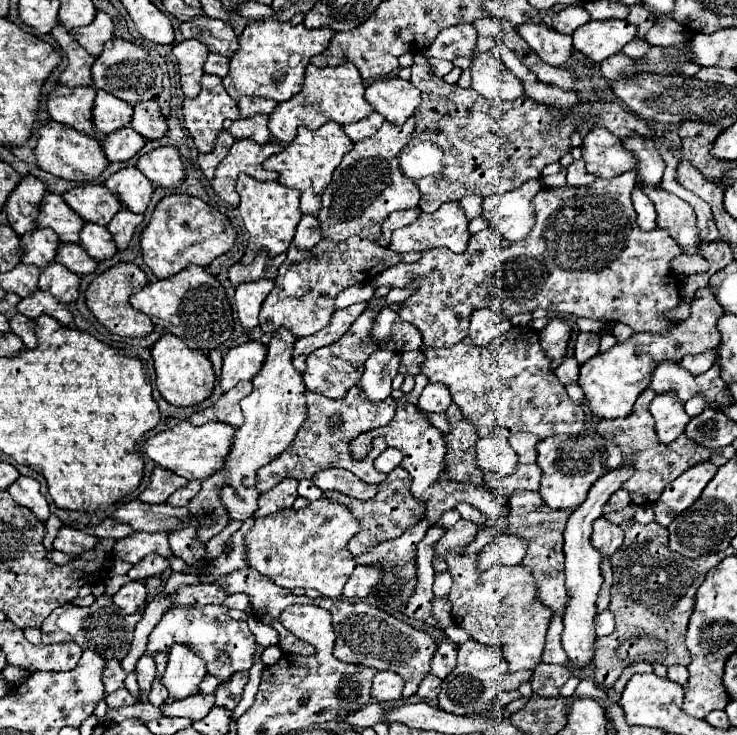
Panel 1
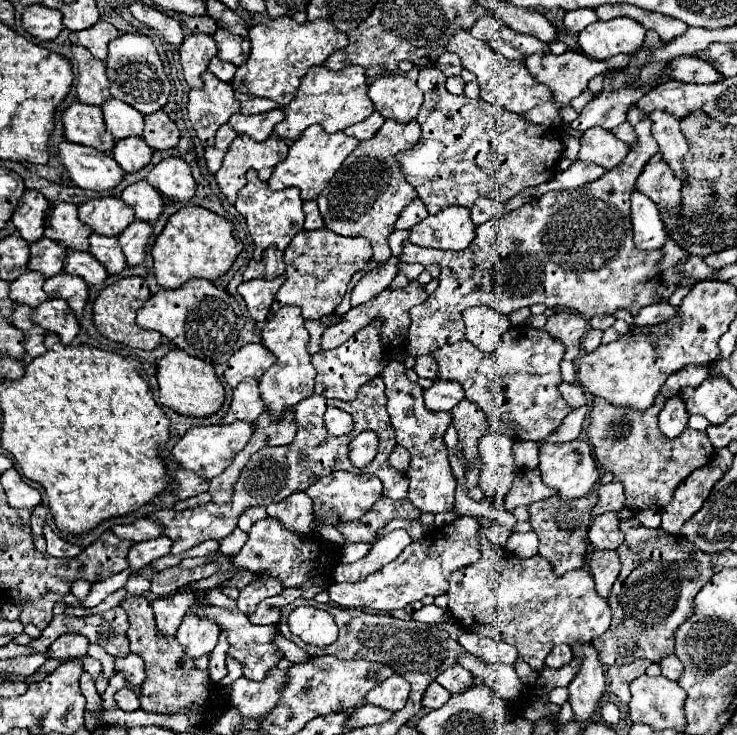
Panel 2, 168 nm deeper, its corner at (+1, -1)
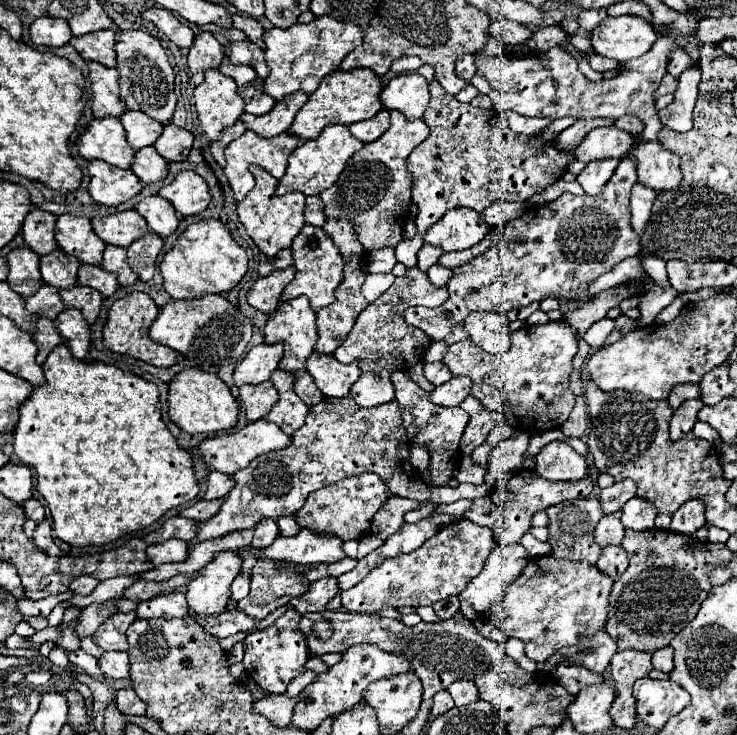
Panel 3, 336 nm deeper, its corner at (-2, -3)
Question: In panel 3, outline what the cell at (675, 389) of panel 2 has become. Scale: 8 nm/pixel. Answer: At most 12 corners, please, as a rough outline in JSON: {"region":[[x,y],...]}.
{"region":[[698,383],[676,385],[668,397],[672,409],[688,399],[700,399]]}

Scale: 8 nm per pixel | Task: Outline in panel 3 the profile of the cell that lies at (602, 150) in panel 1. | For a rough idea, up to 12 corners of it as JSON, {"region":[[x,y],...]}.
{"region":[[616,127],[594,129],[574,149],[584,163],[622,159],[632,135]]}

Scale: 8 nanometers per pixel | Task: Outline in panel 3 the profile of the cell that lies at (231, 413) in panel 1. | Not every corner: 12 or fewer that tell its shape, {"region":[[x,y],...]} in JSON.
{"region":[[270,381],[242,385],[246,421],[268,415],[278,393]]}

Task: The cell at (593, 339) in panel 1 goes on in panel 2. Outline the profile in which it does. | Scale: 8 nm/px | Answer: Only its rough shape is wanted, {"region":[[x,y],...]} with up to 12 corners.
{"region":[[589,329],[583,349],[591,353],[601,345],[603,331]]}

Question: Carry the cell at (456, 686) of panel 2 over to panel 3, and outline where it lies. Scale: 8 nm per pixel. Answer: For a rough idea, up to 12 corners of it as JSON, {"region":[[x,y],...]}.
{"region":[[468,679],[448,685],[456,707],[478,701],[478,687]]}

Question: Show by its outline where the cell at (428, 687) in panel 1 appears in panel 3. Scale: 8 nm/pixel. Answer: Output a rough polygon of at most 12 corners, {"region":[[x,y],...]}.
{"region":[[448,691],[434,695],[432,717],[438,717],[454,707]]}

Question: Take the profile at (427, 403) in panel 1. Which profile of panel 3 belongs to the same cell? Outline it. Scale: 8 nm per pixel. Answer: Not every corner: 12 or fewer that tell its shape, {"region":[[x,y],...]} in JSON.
{"region":[[456,377],[430,393],[434,405],[458,407],[470,395],[470,379]]}

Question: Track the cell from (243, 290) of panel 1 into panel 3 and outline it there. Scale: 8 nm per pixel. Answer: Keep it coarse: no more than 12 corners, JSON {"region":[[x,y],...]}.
{"region":[[294,267],[258,279],[246,295],[254,309],[272,315]]}

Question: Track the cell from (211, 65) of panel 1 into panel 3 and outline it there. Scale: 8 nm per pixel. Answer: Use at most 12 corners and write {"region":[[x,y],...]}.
{"region":[[226,57],[218,71],[232,77],[238,85],[252,83],[256,71],[252,67],[234,65]]}

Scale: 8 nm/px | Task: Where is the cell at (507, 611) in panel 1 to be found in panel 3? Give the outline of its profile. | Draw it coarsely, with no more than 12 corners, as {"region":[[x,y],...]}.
{"region":[[534,557],[482,613],[544,663],[604,629],[612,583]]}

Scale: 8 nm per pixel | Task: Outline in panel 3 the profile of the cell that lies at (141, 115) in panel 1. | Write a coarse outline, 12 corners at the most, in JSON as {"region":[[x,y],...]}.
{"region":[[164,125],[154,149],[166,161],[182,161],[192,133]]}

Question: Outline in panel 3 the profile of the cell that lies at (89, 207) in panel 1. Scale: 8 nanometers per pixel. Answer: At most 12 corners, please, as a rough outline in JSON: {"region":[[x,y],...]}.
{"region":[[132,209],[94,217],[92,229],[110,245],[128,247],[146,235],[146,219]]}

